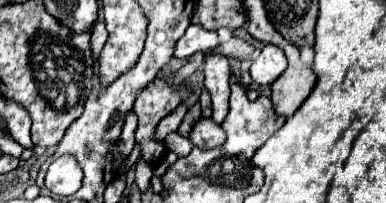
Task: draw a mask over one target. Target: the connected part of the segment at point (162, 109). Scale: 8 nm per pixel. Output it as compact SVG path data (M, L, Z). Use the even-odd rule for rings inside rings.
M157 77L155 81L151 81L137 97L135 105L133 105L133 113L139 119L135 137L141 143L141 157L145 157L145 161L153 163L159 157L163 157L165 153L165 145L163 143L155 143L151 139L157 123L169 115L171 111L175 111L175 107L179 103L183 103L183 99L187 97L189 91L173 89L169 81Z

